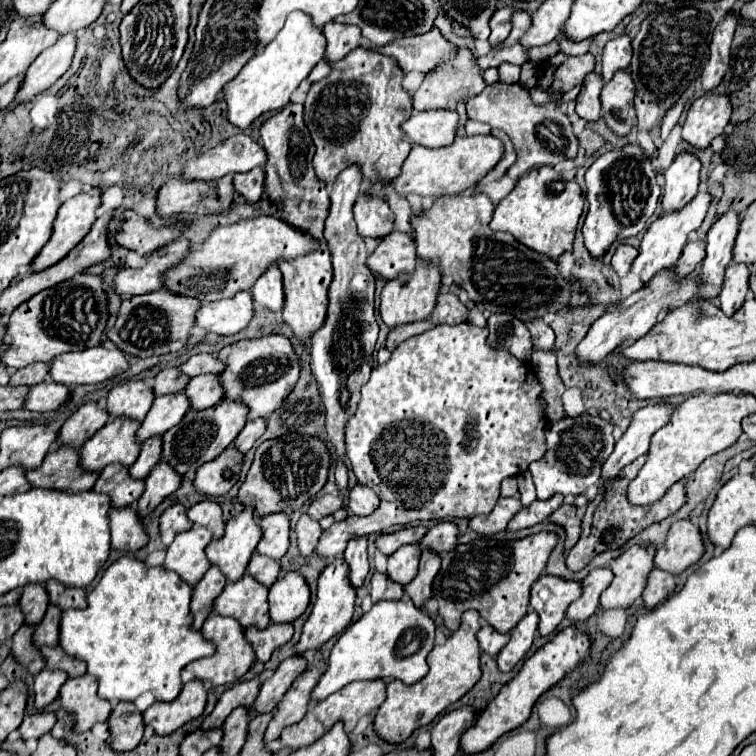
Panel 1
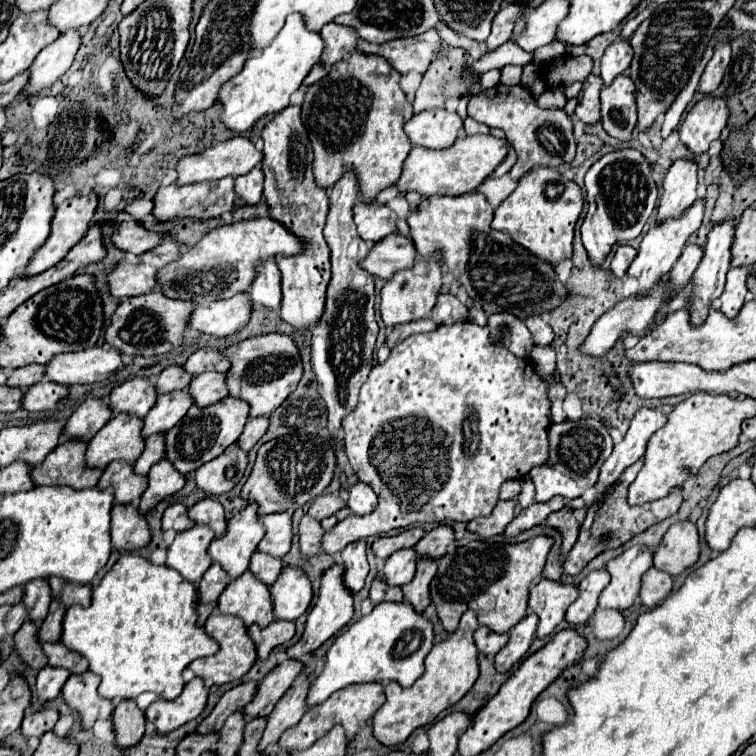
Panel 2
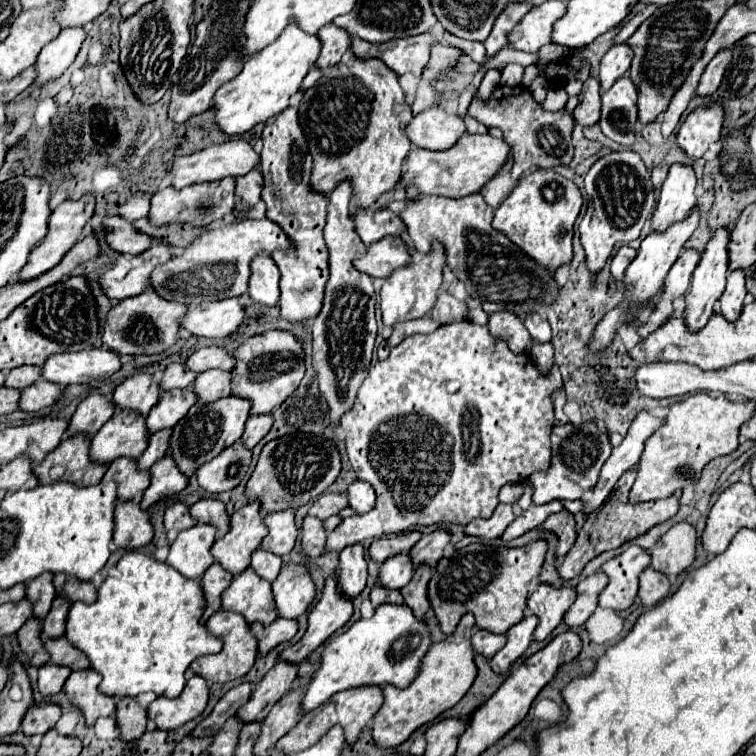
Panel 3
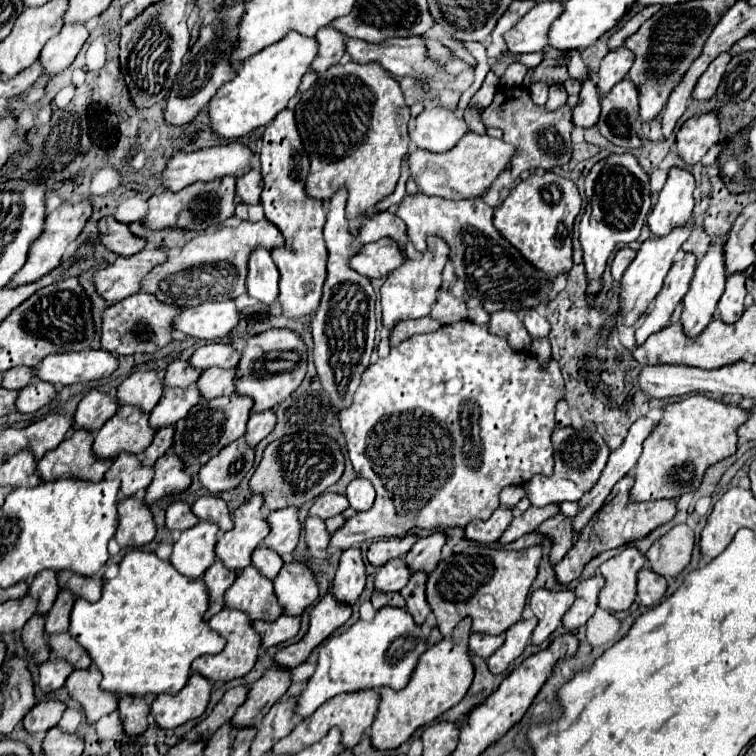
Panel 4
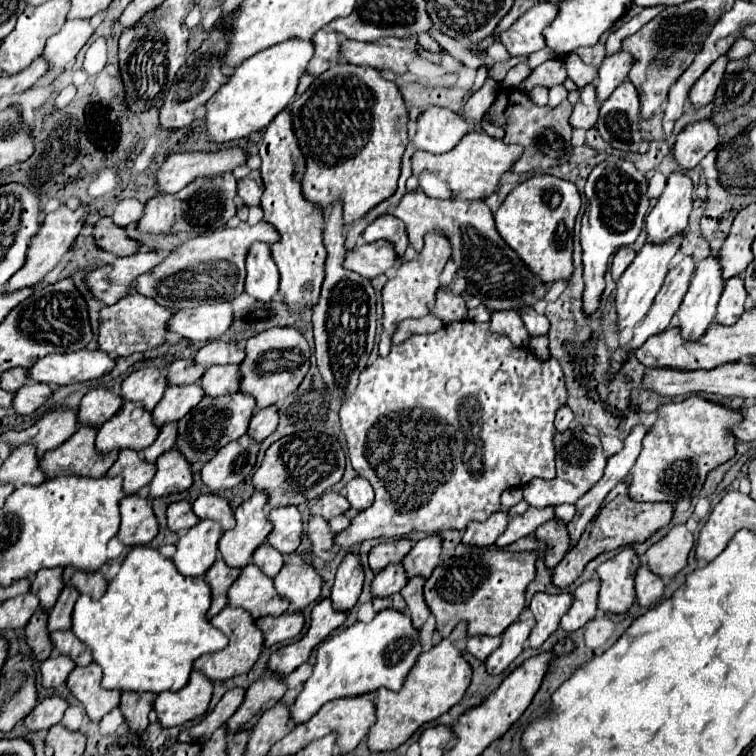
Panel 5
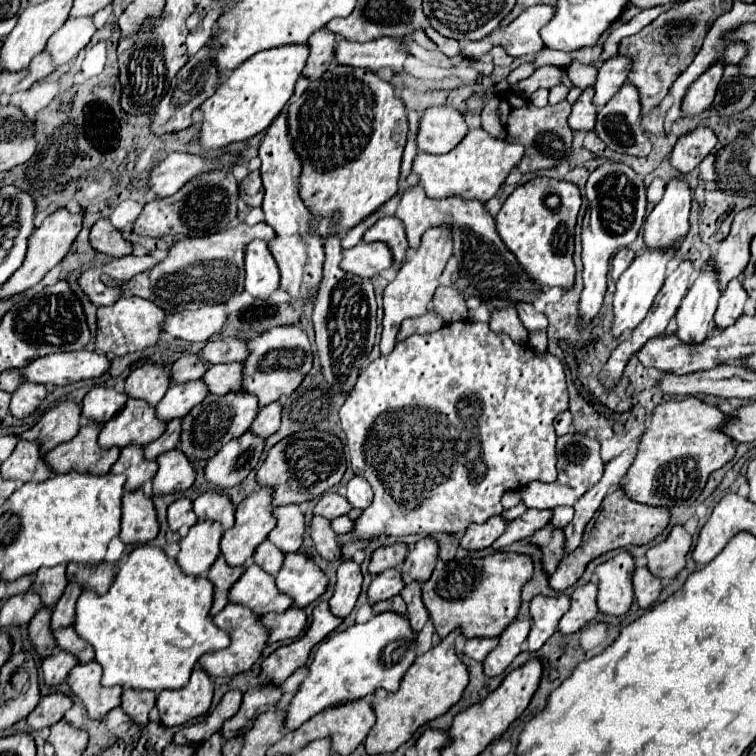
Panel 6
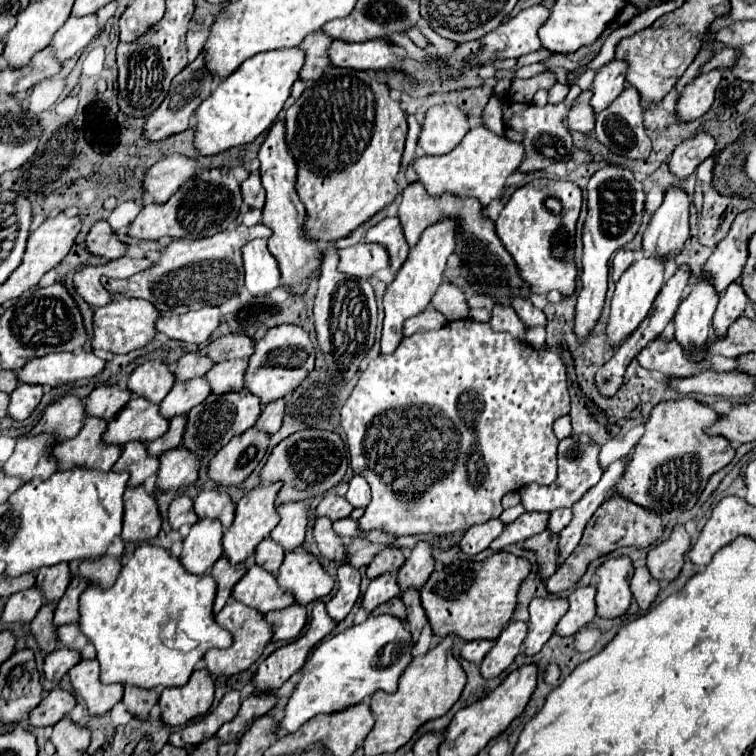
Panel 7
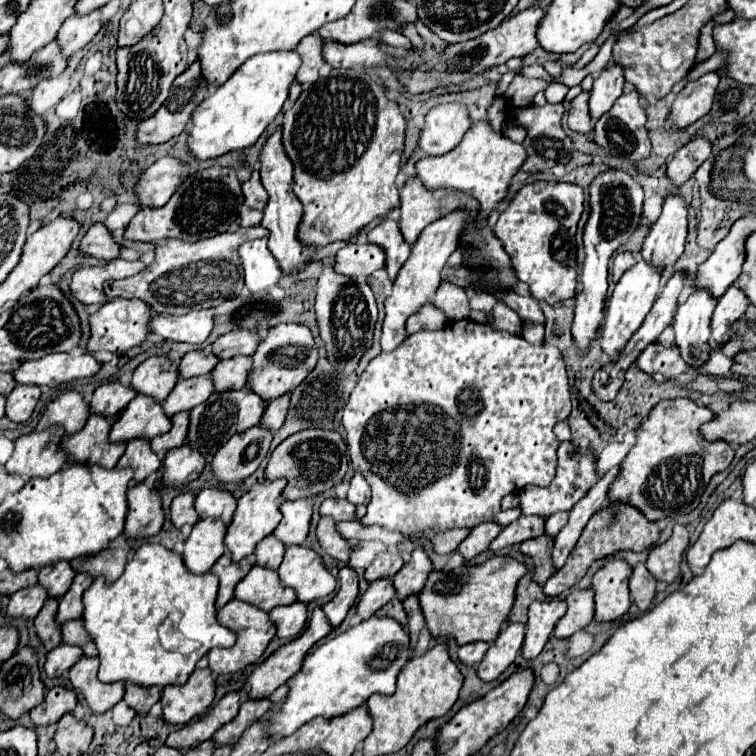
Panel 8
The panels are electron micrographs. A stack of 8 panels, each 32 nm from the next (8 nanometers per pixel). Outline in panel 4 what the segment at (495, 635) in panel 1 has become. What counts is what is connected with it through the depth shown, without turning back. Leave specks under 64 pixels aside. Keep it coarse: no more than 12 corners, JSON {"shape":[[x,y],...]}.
{"shape":[[472,634],[468,648],[488,660],[504,644],[504,636]]}

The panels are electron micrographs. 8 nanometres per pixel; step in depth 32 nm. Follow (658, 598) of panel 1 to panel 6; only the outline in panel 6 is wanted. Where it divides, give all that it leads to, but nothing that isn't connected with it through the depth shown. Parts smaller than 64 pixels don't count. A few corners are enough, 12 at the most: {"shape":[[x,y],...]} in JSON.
{"shape":[[646,566],[632,578],[640,608],[650,608],[662,584]]}

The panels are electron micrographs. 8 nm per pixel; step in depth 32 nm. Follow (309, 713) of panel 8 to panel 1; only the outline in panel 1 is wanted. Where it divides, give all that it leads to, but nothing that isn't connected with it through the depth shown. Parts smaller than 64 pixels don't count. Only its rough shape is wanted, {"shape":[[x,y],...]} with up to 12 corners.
{"shape":[[374,604],[330,650],[310,700],[356,680],[418,682],[434,622]]}

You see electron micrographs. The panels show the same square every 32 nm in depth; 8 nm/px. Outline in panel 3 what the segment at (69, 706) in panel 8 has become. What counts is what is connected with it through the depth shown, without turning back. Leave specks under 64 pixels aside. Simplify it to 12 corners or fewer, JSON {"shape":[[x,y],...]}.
{"shape":[[58,704],[32,706],[24,734],[46,734],[62,716]]}

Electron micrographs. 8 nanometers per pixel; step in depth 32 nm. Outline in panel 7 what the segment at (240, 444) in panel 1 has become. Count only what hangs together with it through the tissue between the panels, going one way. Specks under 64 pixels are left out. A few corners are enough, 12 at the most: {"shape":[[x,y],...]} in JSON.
{"shape":[[286,398],[274,400],[262,408],[254,428],[268,434],[280,430]]}

